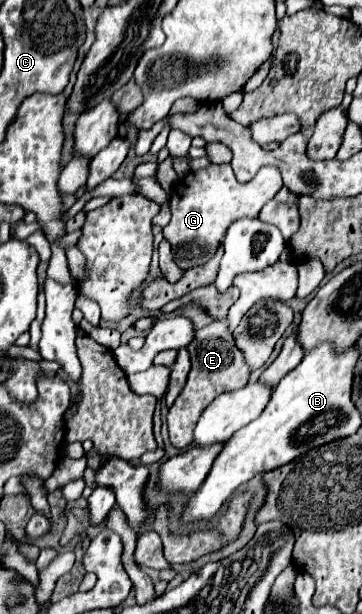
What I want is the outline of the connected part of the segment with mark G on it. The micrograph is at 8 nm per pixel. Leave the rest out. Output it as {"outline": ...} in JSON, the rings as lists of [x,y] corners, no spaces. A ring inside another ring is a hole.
{"outline":[[[228,163],[190,171],[184,179],[176,183],[172,191],[172,221],[164,227],[164,237],[172,245],[176,265],[180,265],[180,269],[204,265],[216,253],[228,227],[242,217],[256,219],[260,209],[278,193],[280,187],[282,177],[276,167],[262,167],[248,183],[236,181],[232,165]]]}

